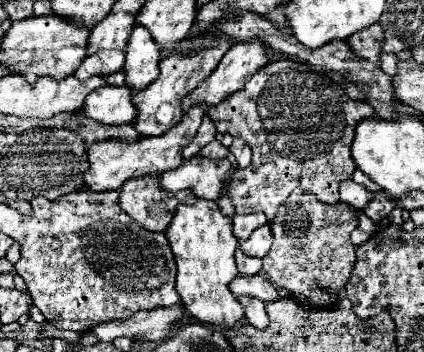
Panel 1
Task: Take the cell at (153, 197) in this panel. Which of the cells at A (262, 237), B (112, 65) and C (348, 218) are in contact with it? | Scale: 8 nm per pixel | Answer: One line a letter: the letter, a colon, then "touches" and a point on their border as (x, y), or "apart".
A: apart
B: apart
C: apart

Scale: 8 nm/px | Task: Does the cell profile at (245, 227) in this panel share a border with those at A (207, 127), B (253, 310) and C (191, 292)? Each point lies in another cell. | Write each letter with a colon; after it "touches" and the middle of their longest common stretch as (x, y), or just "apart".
A: apart
B: apart
C: touches (233, 231)

